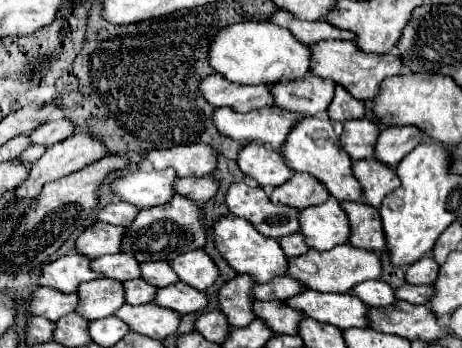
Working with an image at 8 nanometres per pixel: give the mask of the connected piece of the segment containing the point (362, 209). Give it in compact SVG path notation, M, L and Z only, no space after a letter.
M342 202L350 220L350 244L372 252L384 252L384 230L380 230L378 210L364 202Z

